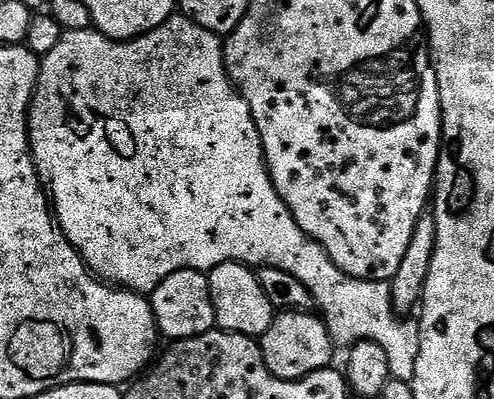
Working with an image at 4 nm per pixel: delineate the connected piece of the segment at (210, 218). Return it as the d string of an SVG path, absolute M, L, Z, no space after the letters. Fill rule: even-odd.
M184 16L168 18L159 28L140 34L137 38L130 38L127 42L117 42L96 28L66 30L62 33L59 44L55 44L51 52L43 55L40 64L41 75L37 77L37 90L33 94L33 105L29 108L29 147L33 149L33 163L37 166L42 183L47 187L56 225L97 278L110 286L149 296L159 284L163 284L163 280L167 280L167 276L171 276L171 272L180 270L208 272L224 262L239 262L250 268L281 270L295 276L295 280L299 280L299 284L303 284L311 292L314 307L319 311L330 338L338 347L352 348L357 342L374 342L379 348L383 348L383 352L387 352L390 375L412 383L415 360L419 358L418 323L406 320L393 309L389 283L368 282L344 274L330 260L324 248L314 238L308 238L297 221L290 216L285 202L278 196L272 180L269 179L261 138L249 106L229 76L229 69L225 66L225 47L218 35Z

